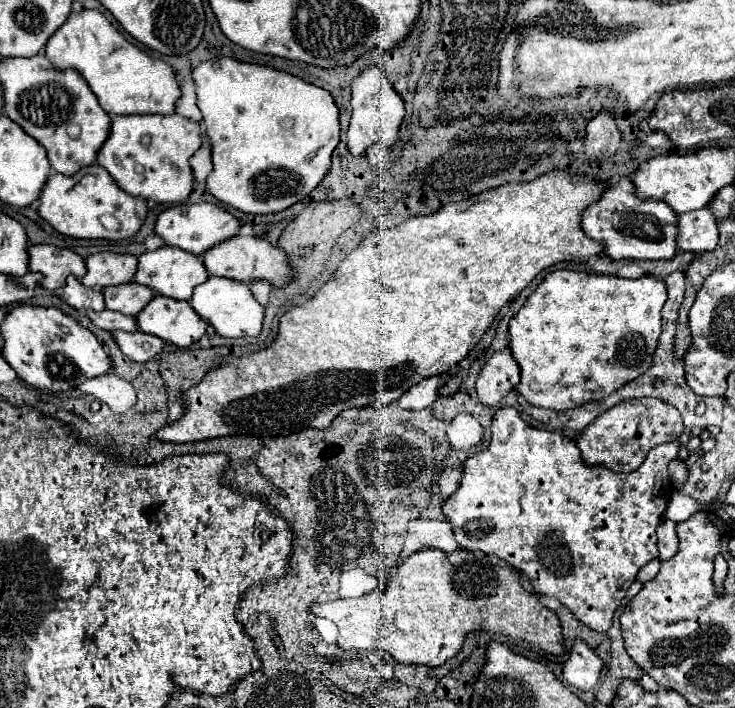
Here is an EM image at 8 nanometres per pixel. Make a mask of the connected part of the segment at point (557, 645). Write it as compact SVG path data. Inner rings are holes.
M426 548L410 554L400 564L397 561L384 572L380 574L384 575L383 581L379 582L364 568L352 568L340 576L340 600L310 606L310 614L328 618L338 626L338 646L354 648L354 652L380 650L406 664L442 666L462 648L468 632L488 630L524 638L548 654L558 656L564 652L556 614L522 586L520 576L510 566L492 562L480 552L460 548L446 554Z

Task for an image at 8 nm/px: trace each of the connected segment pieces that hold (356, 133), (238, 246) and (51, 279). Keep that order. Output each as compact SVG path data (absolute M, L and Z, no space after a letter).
M370 66L352 80L350 88L352 88L352 118L348 126L348 150L354 156L360 156L372 144L382 144L384 148L390 148L394 142L398 142L398 130L404 120L404 102L388 82L384 72L378 66Z
M240 234L232 236L226 242L214 246L214 248L208 248L206 254L202 254L202 262L210 274L226 276L226 278L232 278L238 282L266 278L270 284L282 286L284 282L290 280L290 274L292 274L288 264L286 264L286 254L280 248L276 248L262 238L256 238L256 236L240 236Z
M32 244L28 246L28 256L30 272L40 272L44 276L42 286L48 290L62 288L68 274L74 274L76 278L82 278L86 274L84 260L68 248Z

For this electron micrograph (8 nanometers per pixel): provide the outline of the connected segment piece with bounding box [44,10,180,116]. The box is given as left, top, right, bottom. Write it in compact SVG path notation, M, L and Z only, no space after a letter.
M80 10L72 12L68 20L48 38L48 44L44 48L44 56L54 64L58 70L74 68L78 70L92 92L98 96L100 106L108 114L172 114L176 100L180 98L180 88L174 76L174 70L160 58L148 56L144 50L130 44L112 24L110 20L98 12L98 10Z

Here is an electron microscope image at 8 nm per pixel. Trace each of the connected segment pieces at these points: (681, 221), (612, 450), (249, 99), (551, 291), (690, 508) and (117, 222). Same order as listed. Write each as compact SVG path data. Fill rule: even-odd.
M708 208L690 210L678 216L676 246L686 252L708 252L718 244L716 216Z
M636 398L624 400L618 406L602 412L586 430L580 432L576 446L586 466L604 466L614 472L634 472L646 458L648 450L676 440L684 430L680 412L658 398Z
M234 58L208 60L192 70L196 84L198 108L206 122L206 134L212 144L214 170L206 180L206 188L220 202L240 212L272 214L300 200L318 186L330 168L330 156L340 142L338 108L330 92L282 70L260 64L238 62Z
M554 270L550 272L544 282L528 296L528 300L524 302L524 306L518 310L516 316L512 316L510 320L510 350L514 360L520 366L520 384L516 386L516 392L522 394L526 398L528 404L532 406L540 406L540 408L550 408L550 410L566 410L566 408L576 408L584 402L590 400L602 400L606 398L610 392L618 390L620 386L624 386L626 382L638 378L640 374L644 374L650 364L652 364L652 354L656 350L656 342L660 336L660 310L666 302L666 286L662 280L656 280L652 276L642 276L636 280L624 280L618 276L608 276L608 274L584 274L584 272L576 272L576 270Z
M676 490L672 494L672 498L670 498L670 504L668 504L664 516L670 518L670 520L674 520L674 522L682 522L682 520L690 518L696 512L698 506L700 504L694 498L690 498L690 496L686 496L686 494L682 494L682 492Z
M98 164L82 168L74 176L50 174L38 198L38 214L60 234L72 238L130 238L146 218L146 200L126 194Z

